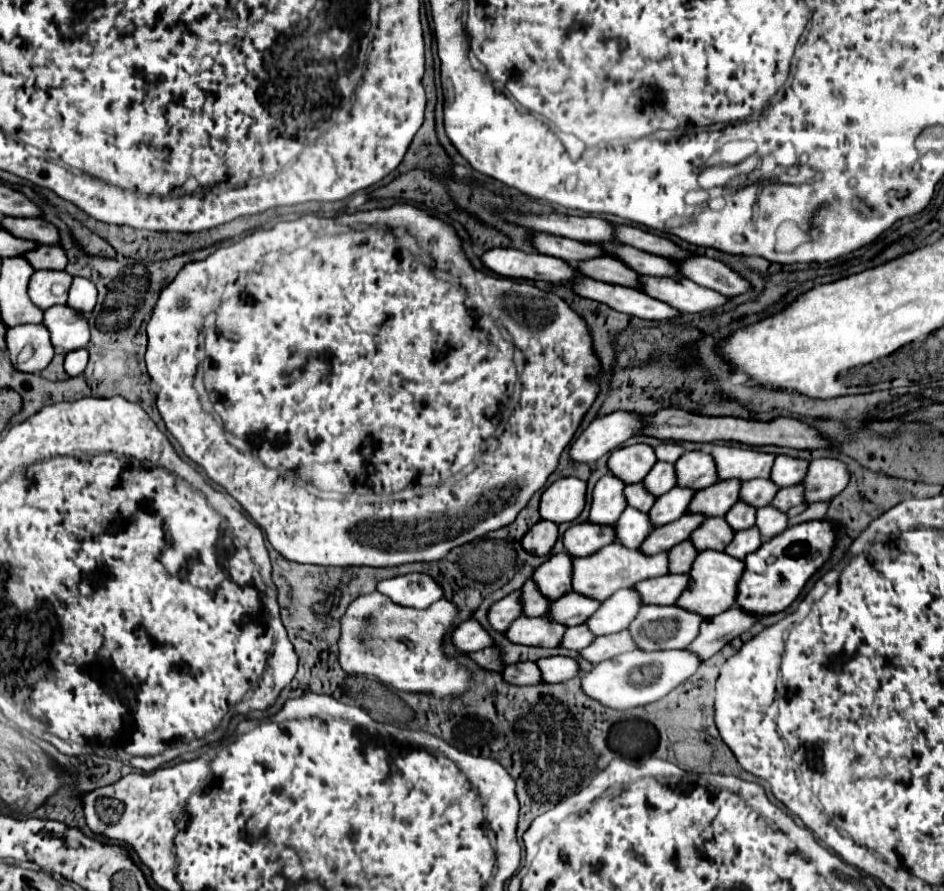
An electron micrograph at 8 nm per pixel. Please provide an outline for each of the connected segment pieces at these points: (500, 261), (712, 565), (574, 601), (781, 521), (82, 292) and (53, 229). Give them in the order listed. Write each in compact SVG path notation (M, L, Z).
M495 248L481 256L483 264L493 272L509 278L571 282L577 270L565 260L545 254L525 254L515 248Z
M703 550L693 562L693 568L689 572L689 592L685 590L677 604L685 610L693 610L701 614L703 618L713 618L721 614L723 610L731 608L737 600L737 590L739 590L739 580L741 574L745 572L745 562L739 558L729 556L727 552L719 550Z
M569 592L563 598L553 602L553 606L549 608L549 616L553 616L553 620L565 626L577 626L577 624L583 624L599 606L601 602L595 598Z
M763 506L757 510L757 526L761 530L761 534L765 534L765 540L781 534L787 526L789 526L789 518L787 512L781 512L775 506Z
M73 278L73 284L69 288L69 306L73 306L81 314L91 314L93 306L97 302L97 288L87 278Z
M1 218L5 222L5 230L11 232L17 238L25 240L35 240L39 246L41 244L59 244L59 228L47 222L45 218Z

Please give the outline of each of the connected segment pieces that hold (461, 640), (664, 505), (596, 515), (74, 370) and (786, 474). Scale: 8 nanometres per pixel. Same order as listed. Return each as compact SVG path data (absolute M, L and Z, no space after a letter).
M477 620L461 622L453 632L453 642L463 652L477 652L493 644L493 638L487 628L483 628Z
M675 486L673 490L659 496L657 502L653 504L653 508L649 510L649 516L653 518L655 526L663 526L663 524L669 524L669 522L681 518L687 512L693 496L695 496L695 492L689 488L683 488L683 486Z
M605 474L593 490L593 504L591 504L591 512L589 512L589 522L615 524L627 506L627 498L623 494L623 488L625 488L625 482L621 482L613 474Z
M85 348L69 352L67 358L65 358L65 372L69 376L81 374L81 370L85 370L85 366L87 366L87 360L89 360L89 352Z
M779 454L771 470L771 480L781 488L793 486L805 478L807 470L809 470L809 460L793 458L789 454Z

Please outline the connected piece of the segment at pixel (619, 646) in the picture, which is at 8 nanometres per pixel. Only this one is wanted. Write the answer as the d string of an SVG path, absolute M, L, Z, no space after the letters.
M621 630L621 632L609 634L609 636L597 636L593 640L593 644L589 644L585 650L581 650L581 656L593 664L599 664L603 660L615 658L617 654L625 654L635 648L637 648L637 644L635 644L631 632Z

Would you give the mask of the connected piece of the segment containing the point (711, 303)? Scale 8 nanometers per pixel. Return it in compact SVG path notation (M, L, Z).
M641 276L643 292L667 302L669 306L689 312L689 314L699 314L705 310L717 310L729 302L727 296L717 294L715 290L709 290L705 286L695 284L693 280L687 278L649 278Z

